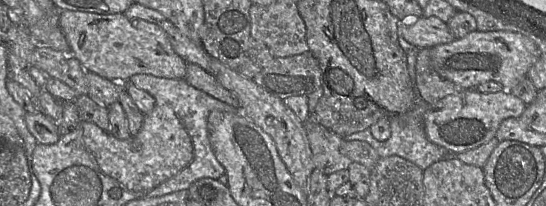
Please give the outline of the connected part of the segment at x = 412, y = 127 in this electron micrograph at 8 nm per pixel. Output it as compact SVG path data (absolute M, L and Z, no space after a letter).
M417 97L415 104L406 112L398 115L391 115L389 117L390 120L390 128L391 128L391 135L388 140L386 141L378 141L375 139L371 133L371 129L366 129L361 132L357 132L351 135L348 135L344 137L344 141L355 141L355 140L360 140L360 141L365 141L368 144L370 144L376 152L379 154L381 158L384 157L389 157L389 156L399 156L402 157L403 159L406 159L415 165L417 165L422 171L427 169L430 165L441 161L444 159L444 156L447 153L452 153L447 151L445 148L440 147L434 143L432 143L426 136L425 128L424 128L424 115L427 110L427 104L422 100Z

